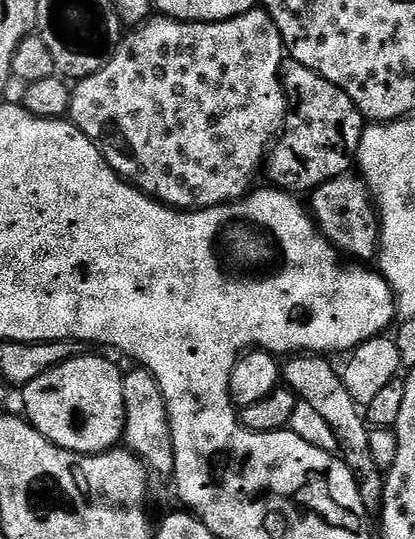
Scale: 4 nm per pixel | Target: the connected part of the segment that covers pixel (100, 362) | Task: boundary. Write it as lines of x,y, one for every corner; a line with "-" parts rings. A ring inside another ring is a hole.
84,353
50,367
23,388
23,407
28,423
53,445
82,455
112,450
123,438
125,397
121,397
123,371
99,355

